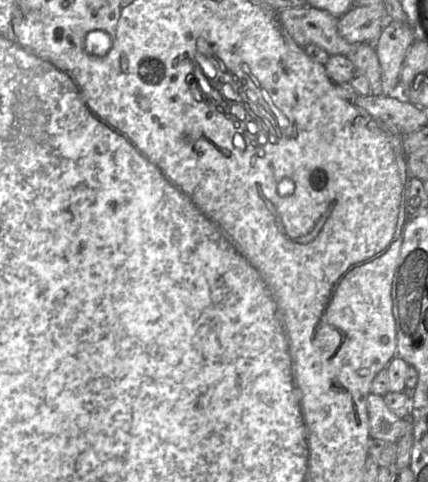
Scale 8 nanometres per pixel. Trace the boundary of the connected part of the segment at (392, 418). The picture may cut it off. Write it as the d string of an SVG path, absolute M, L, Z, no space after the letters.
M370 393L367 409L371 439L397 443L411 426L411 419L401 419L388 408L384 396Z

